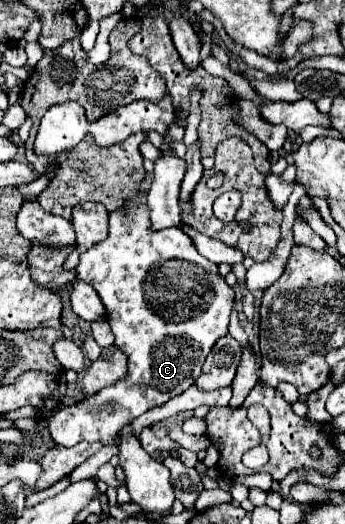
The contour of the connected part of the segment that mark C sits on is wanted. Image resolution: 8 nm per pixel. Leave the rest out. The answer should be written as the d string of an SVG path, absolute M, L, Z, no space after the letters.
M134 204L110 212L110 234L100 244L88 248L76 266L76 278L88 282L100 296L106 308L106 322L114 334L114 346L128 356L128 374L114 386L102 388L90 398L72 406L60 406L60 412L48 416L52 440L58 446L70 448L78 442L100 442L116 446L116 438L124 426L154 406L166 404L170 398L188 390L202 372L202 364L212 350L212 344L228 332L230 308L234 290L218 274L218 266L200 256L192 240L180 228L152 230L148 228L148 206Z

